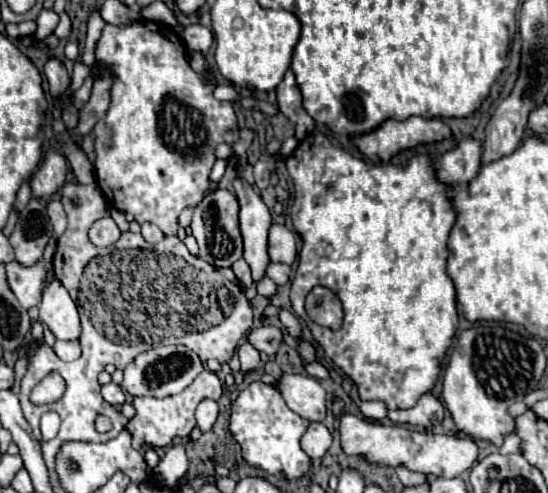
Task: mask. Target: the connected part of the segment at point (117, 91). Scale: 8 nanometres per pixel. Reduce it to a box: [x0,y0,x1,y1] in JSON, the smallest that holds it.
[90,19,238,235]

